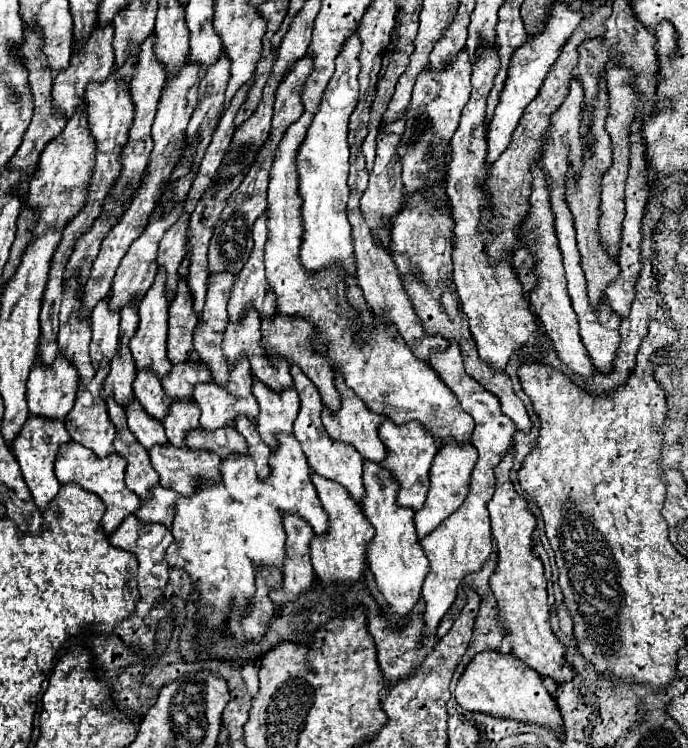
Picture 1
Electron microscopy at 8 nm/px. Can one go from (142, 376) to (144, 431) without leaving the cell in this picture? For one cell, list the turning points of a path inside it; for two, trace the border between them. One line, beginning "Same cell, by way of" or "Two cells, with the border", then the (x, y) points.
Two cells, with the border (136, 400), (151, 417), (163, 422)

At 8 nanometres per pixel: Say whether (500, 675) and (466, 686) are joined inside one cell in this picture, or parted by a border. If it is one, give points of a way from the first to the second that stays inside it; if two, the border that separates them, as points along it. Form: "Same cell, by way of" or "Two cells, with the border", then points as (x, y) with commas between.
Same cell, by way of (481, 677)

